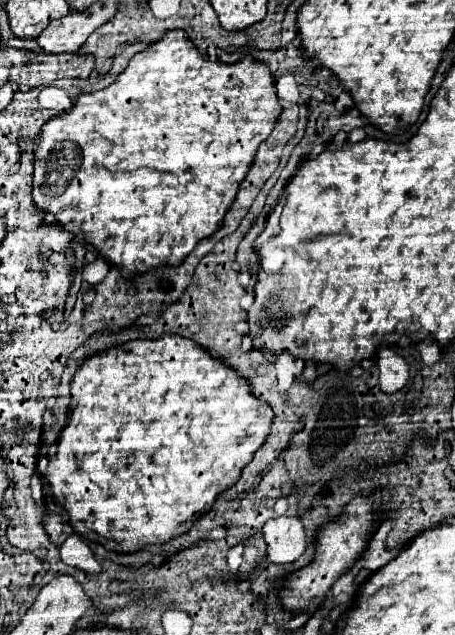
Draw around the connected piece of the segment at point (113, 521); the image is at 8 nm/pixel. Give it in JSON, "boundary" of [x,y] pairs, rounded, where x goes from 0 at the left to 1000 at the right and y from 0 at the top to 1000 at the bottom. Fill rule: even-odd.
{"boundary":[[[356,528],[343,534],[299,534],[273,543],[273,553],[255,550],[229,550],[220,556],[207,556],[180,569],[171,584],[163,587],[158,597],[158,635],[154,635],[154,654],[149,666],[132,682],[127,694],[127,710],[110,720],[101,745],[105,745],[105,761],[114,764],[114,780],[127,792],[136,792],[154,811],[154,827],[167,839],[180,843],[180,830],[193,836],[207,836],[233,849],[251,849],[255,858],[233,858],[246,868],[281,871],[281,868],[303,868],[321,855],[360,855],[374,852],[378,846],[391,846],[409,839],[431,814],[466,798],[475,789],[479,776],[492,770],[510,767],[532,739],[554,726],[558,713],[580,701],[580,694],[593,685],[602,647],[589,635],[571,631],[554,613],[549,603],[497,572],[488,562],[470,562],[457,556],[457,550],[444,550],[440,543],[426,543],[426,537],[409,531],[382,528]]]}

